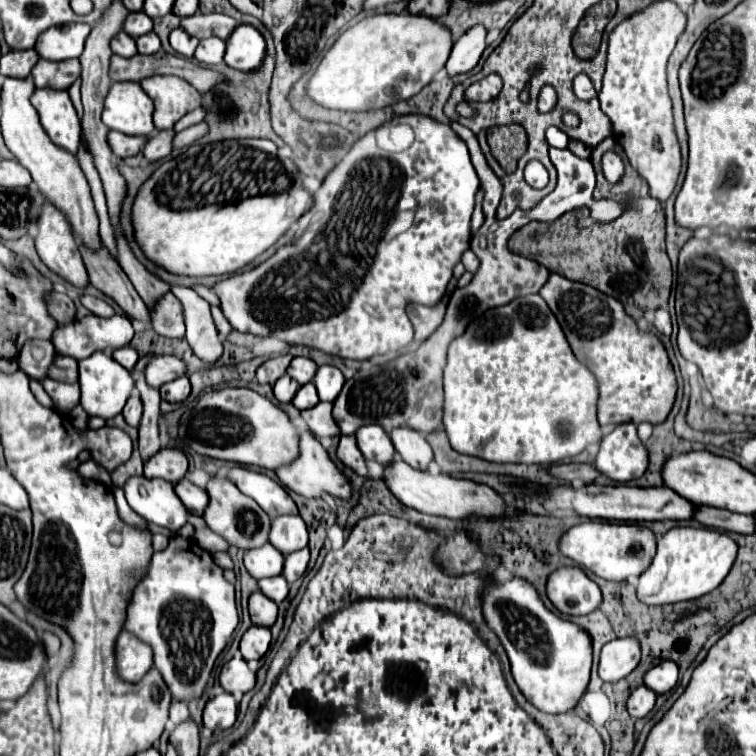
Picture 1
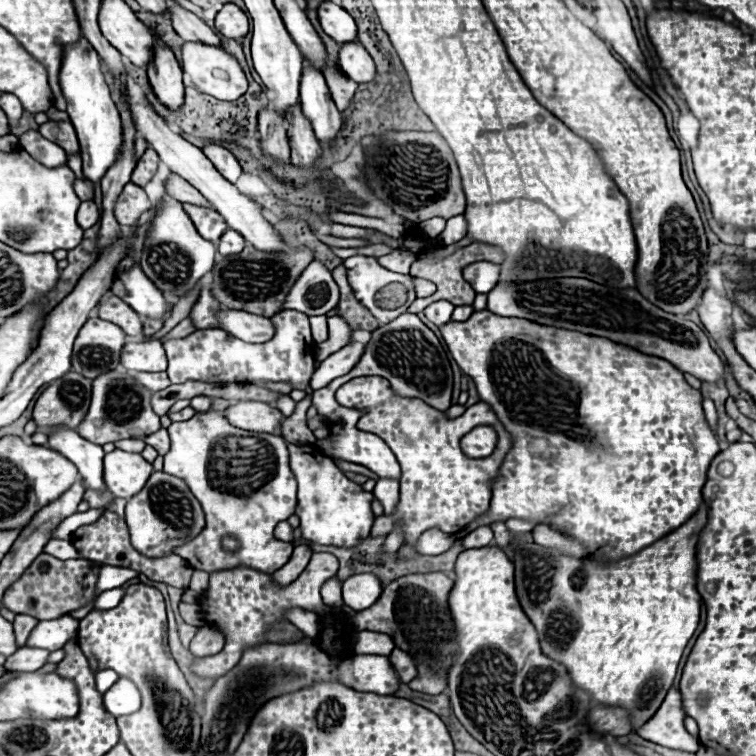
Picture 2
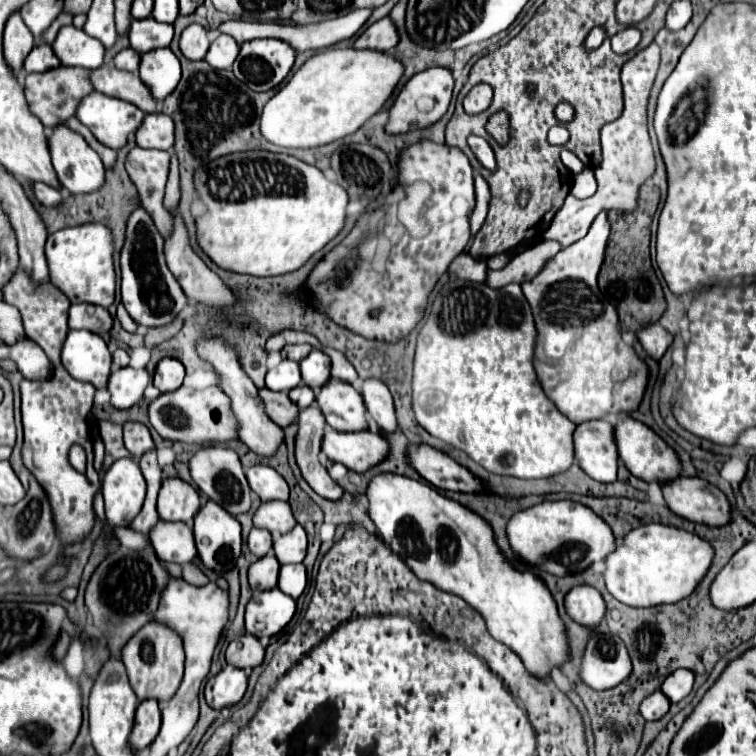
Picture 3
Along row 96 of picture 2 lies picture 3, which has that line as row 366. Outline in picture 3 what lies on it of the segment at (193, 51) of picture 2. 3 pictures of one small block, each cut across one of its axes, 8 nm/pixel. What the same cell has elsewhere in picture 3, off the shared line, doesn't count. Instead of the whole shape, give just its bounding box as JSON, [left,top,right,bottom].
[198,338,284,456]

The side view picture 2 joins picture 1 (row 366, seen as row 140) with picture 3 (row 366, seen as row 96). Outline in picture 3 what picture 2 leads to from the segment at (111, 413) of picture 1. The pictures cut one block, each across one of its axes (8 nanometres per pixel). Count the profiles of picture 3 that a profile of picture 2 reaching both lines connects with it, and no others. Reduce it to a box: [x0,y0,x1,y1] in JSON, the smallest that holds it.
[62,330,112,388]

